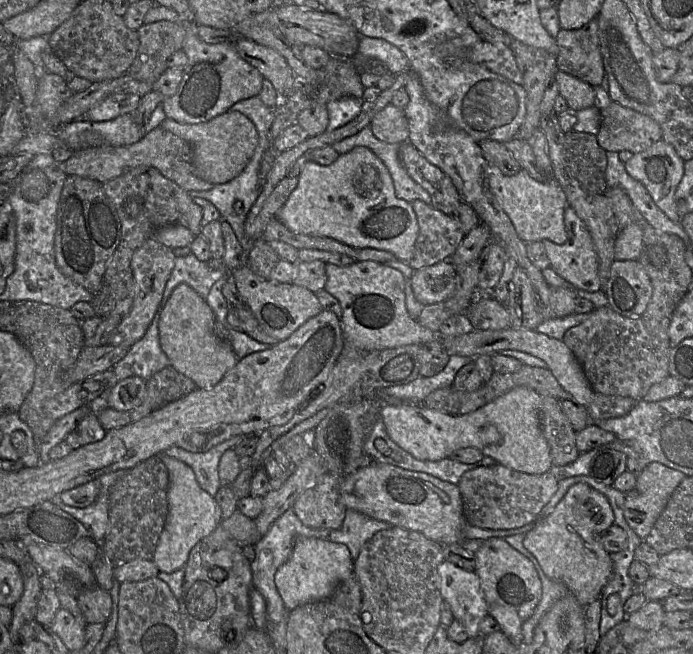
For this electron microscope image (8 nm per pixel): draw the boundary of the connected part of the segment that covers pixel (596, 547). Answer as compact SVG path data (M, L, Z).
M578 482L568 489L550 513L533 524L533 527L524 536L523 545L537 559L545 575L565 584L578 603L585 607L598 599L612 577L613 562L610 554L599 541L599 535L615 524L614 520L612 507L605 495L586 483Z

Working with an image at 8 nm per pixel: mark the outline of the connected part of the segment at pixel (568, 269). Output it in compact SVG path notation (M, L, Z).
M570 206L565 208L564 225L567 233L567 240L564 244L556 244L547 239L541 241L549 258L550 267L576 289L588 292L601 290L602 280L599 276L598 258L594 242L586 226Z

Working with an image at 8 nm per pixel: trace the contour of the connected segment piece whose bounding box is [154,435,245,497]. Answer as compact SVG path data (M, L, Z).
M245 435L233 436L205 452L195 453L180 447L171 447L154 456L161 457L165 454L189 465L200 487L214 497L222 485L218 472L221 456L226 450L234 449L244 437Z

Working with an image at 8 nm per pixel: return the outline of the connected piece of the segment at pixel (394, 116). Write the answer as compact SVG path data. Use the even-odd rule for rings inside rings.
M392 104L372 118L370 127L376 138L389 144L401 144L409 138L409 125L404 109Z

